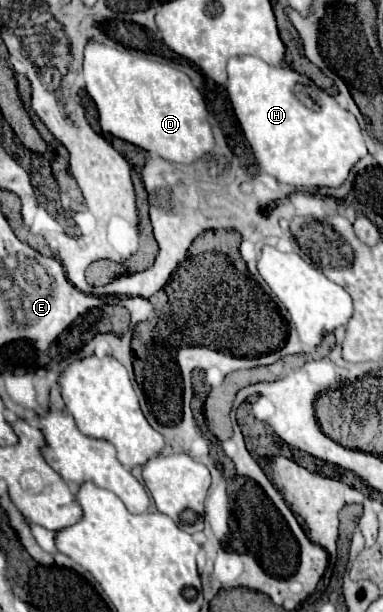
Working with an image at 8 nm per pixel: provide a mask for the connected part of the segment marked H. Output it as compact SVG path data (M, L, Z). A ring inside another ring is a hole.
M235 56L227 62L227 94L259 168L275 176L279 182L305 186L307 190L315 190L319 186L339 186L347 178L351 166L367 154L357 118L341 108L313 80L291 68L271 66L253 56Z

